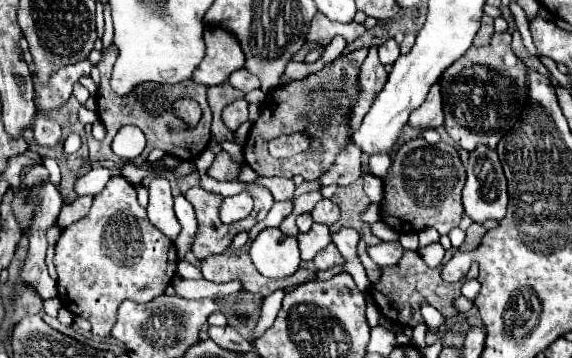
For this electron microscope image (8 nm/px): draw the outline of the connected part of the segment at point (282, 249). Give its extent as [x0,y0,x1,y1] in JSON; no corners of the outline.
[249,229,299,279]

